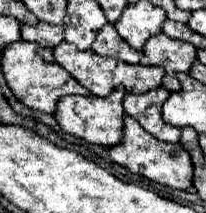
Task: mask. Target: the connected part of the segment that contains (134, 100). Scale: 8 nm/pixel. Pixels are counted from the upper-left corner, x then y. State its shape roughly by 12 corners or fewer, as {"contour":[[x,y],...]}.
{"contour":[[165,87],[127,95],[123,107],[159,141],[179,143],[181,129],[161,119]]}

